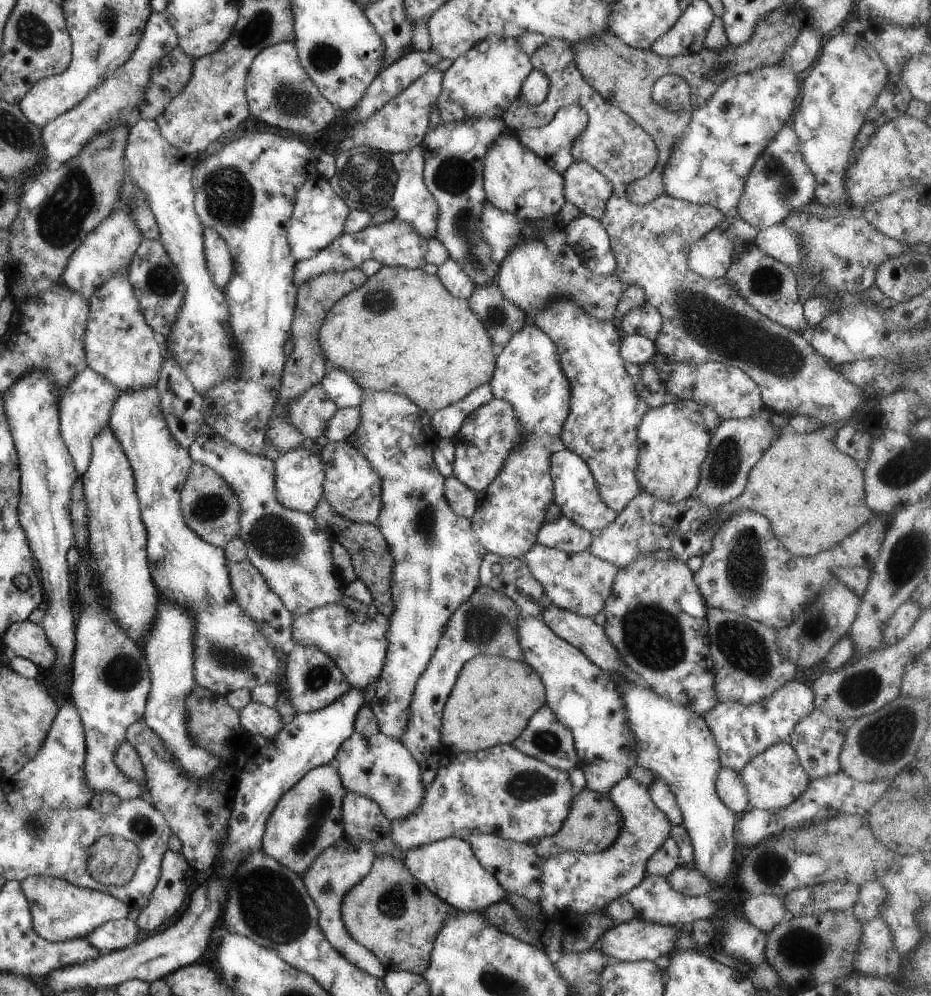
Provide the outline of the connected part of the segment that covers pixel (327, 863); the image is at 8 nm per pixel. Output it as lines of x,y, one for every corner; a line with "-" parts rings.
344,834
338,841
333,842
332,846
324,848
323,852
315,858
315,861
312,861
309,869
302,874
302,880
306,885
308,894
311,894
316,906
319,908
319,925
328,942
344,958
347,958
349,963
357,966
370,976
382,980
387,973
384,965
372,951
358,944
350,936
341,913
341,902
344,895
357,882
360,882
361,878
368,874
375,857
375,848
368,839
349,837

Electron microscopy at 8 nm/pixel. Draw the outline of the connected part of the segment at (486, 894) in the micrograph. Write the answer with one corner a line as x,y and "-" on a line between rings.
450,837
434,841
402,854
403,863
437,897
460,911
485,911
489,906
506,901
502,885
477,861
472,847
462,838

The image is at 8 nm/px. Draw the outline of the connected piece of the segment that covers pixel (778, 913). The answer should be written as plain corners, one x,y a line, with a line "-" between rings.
777,894
752,895
742,904
742,910
747,921
766,934
790,916
784,898

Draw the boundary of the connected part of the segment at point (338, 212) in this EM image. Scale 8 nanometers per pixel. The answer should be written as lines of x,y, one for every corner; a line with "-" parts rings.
312,176
298,189
294,210
289,220
287,239
291,246
292,258
297,261
311,259
324,247
332,244
344,233
344,227
350,214
350,205
334,192
328,179

